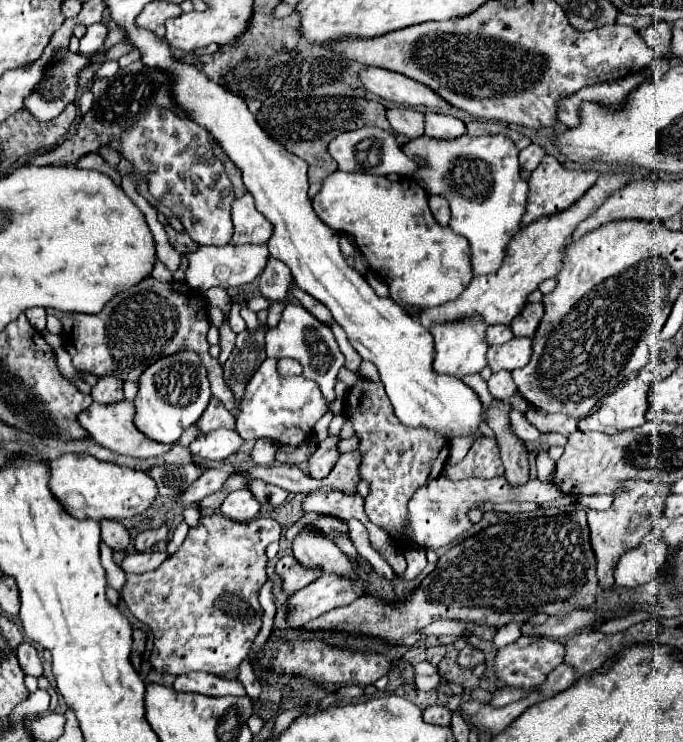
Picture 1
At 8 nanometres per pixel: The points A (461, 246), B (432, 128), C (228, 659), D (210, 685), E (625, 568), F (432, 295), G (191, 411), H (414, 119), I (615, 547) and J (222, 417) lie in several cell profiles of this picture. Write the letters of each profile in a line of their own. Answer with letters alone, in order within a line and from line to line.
A F
B
C
D
E
G
H
I
J

